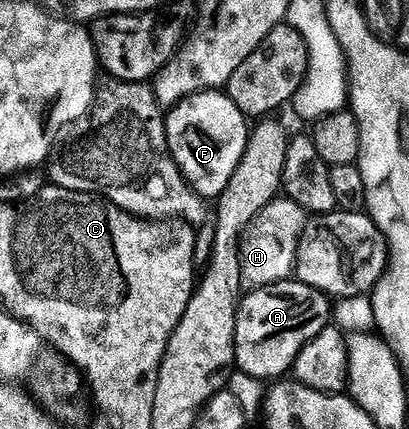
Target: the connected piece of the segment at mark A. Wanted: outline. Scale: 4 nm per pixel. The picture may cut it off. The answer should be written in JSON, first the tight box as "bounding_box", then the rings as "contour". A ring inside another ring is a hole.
{"bounding_box":[234,279,332,378],"contour":[[[287,279],[260,286],[244,296],[238,306],[234,332],[237,368],[242,368],[250,377],[285,378],[293,370],[294,361],[305,345],[331,324],[332,301],[322,293],[321,288]]]}

